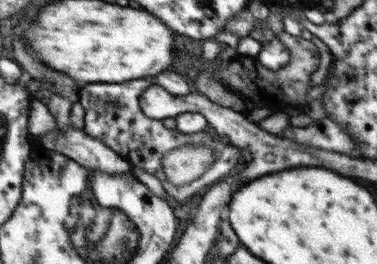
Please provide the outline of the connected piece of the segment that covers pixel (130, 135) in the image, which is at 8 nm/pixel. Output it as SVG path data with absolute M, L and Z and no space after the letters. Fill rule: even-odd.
M129 80L121 84L111 83L87 83L87 86L82 86L78 89L78 103L85 109L84 127L82 128L89 136L95 136L97 140L105 143L111 150L114 150L119 156L129 161L132 166L137 166L149 174L153 174L157 180L163 182L163 188L169 196L173 196L177 202L185 203L187 198L193 198L194 194L199 194L205 186L219 182L226 176L233 173L233 168L237 166L239 158L241 158L241 147L231 144L224 144L219 138L216 139L209 133L203 131L185 134L177 129L167 129L162 121L153 120L140 111L140 96L141 92L149 86L149 80ZM110 101L119 101L117 112L109 110L106 105ZM189 143L203 143L209 145L217 154L217 159L214 166L211 166L204 174L201 174L197 180L188 185L173 186L161 166L161 157L165 153L187 145Z

